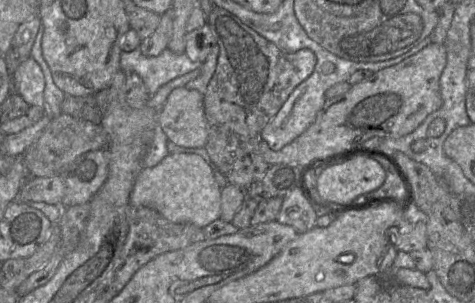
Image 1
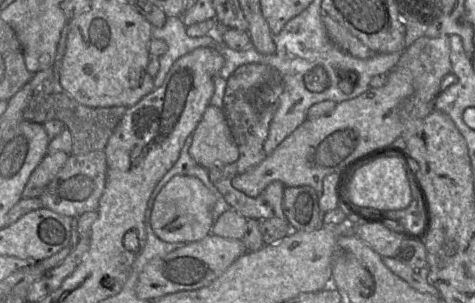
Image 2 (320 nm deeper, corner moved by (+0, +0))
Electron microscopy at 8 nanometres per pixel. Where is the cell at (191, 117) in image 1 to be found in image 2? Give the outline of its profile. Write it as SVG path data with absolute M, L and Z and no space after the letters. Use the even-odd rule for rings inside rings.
M207 106L192 134L189 154L206 169L238 159L238 147L222 107Z

